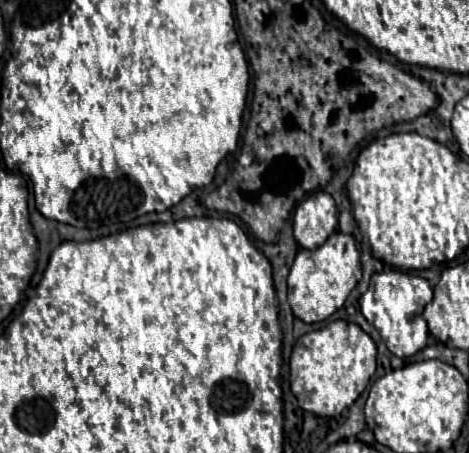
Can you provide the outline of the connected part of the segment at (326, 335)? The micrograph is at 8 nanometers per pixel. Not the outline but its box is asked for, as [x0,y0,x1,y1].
[290,319,376,417]

